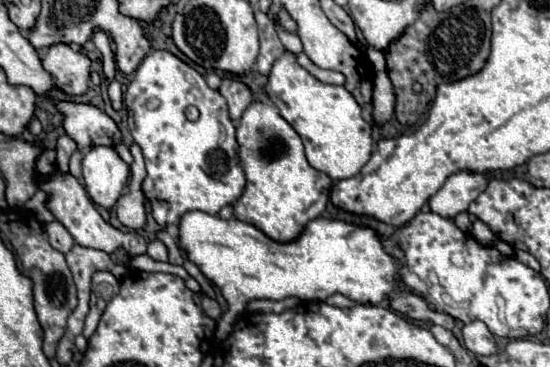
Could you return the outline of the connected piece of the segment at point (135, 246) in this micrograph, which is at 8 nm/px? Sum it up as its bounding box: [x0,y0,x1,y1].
[39,171,147,259]

